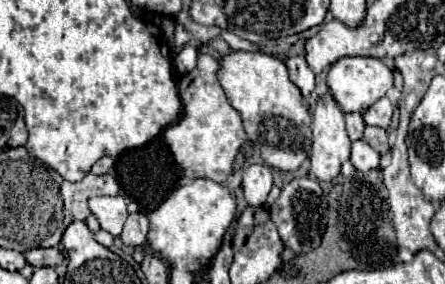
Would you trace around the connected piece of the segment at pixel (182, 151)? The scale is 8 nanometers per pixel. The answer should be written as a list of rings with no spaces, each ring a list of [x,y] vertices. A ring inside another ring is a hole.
[[[208,53],[198,55],[198,65],[178,83],[182,117],[164,131],[164,139],[186,177],[208,177],[216,183],[224,183],[232,173],[236,153],[244,149],[246,155],[250,155],[250,147],[246,147],[248,135],[244,133],[242,117],[222,91],[218,69],[220,59]]]

